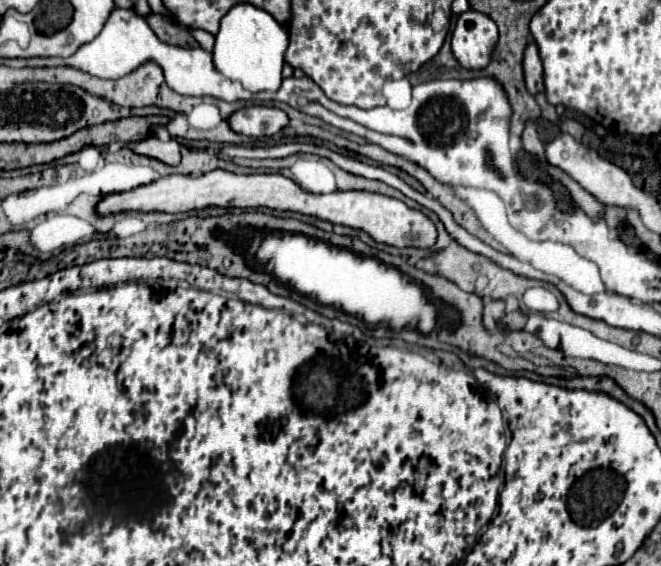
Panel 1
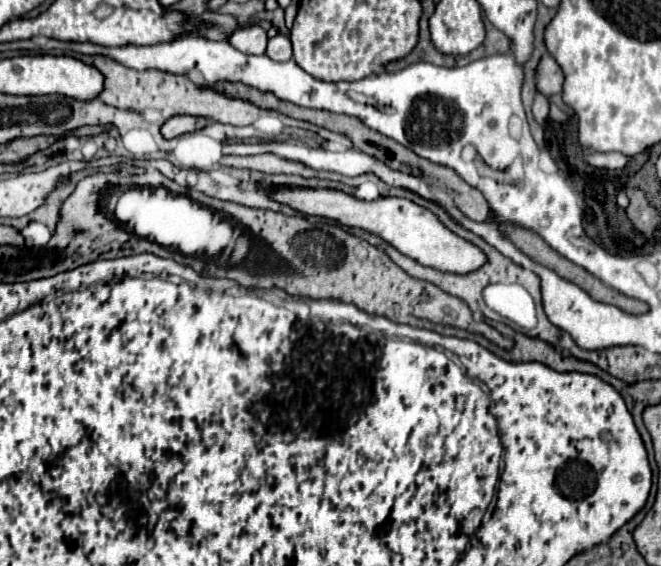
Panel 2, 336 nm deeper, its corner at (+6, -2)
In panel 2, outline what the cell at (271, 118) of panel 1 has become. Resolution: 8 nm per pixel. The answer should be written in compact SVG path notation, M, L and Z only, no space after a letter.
M171 117L167 119L163 125L161 125L161 135L165 139L173 139L173 137L179 137L183 133L191 133L191 131L197 131L197 129L203 129L207 125L207 121L203 117Z

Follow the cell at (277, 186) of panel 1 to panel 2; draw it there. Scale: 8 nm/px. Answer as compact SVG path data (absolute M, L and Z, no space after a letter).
M279 189L279 191L273 191L273 199L287 203L289 207L305 215L335 219L341 225L359 227L369 233L375 233L381 239L385 239L389 245L393 245L397 251L405 253L407 257L413 257L421 265L433 267L445 273L465 275L465 273L477 271L487 263L487 255L477 245L449 231L435 213L409 199L381 197L377 201L359 201L353 195L333 191L333 189Z

